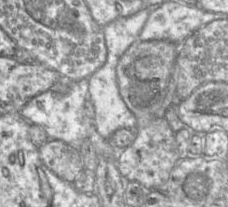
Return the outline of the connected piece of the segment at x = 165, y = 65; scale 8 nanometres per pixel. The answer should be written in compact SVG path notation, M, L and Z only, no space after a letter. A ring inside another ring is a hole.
M137 40L119 58L116 67L120 96L137 119L136 139L130 146L119 151L116 165L126 181L137 181L149 190L159 190L167 182L172 169L180 161L175 138L176 133L164 117L159 118L155 116L155 111L165 97L178 55L178 49L179 46L169 40Z

